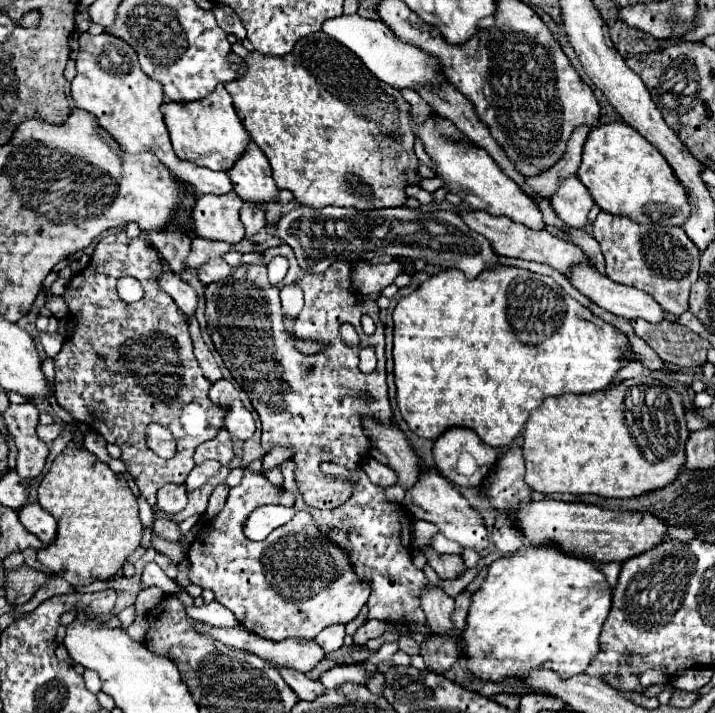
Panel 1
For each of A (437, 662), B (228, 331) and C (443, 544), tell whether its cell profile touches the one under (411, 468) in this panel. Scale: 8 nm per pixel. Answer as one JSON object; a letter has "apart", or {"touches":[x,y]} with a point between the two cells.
{"A":"apart","B":{"touches":[367,433]},"C":"apart"}

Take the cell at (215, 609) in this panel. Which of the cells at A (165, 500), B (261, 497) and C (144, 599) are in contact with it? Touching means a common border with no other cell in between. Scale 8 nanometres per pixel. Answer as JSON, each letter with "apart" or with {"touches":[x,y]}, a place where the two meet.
{"A":"apart","B":{"touches":[228,608]},"C":"apart"}

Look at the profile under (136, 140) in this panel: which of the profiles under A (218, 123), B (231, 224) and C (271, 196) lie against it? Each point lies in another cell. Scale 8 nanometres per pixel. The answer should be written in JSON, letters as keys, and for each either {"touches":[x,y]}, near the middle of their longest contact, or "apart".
{"A":{"touches":[175,152]},"B":{"touches":[215,193]},"C":{"touches":[230,181]}}

